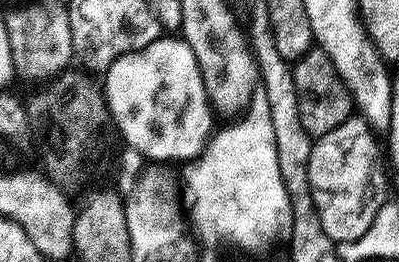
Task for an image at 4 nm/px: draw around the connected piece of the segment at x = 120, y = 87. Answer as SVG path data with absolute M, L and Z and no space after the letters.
M163 37L139 51L128 51L106 68L104 78L106 105L110 108L113 126L118 126L128 146L148 155L152 161L164 161L170 155L174 159L194 159L202 154L211 138L215 116L206 97L198 62L185 39Z

